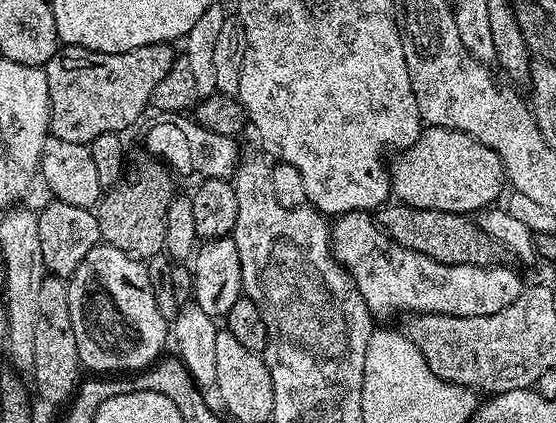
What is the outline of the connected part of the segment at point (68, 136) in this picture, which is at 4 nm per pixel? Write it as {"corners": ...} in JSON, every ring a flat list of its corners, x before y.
{"corners":[[158,42,152,46,142,46,141,48,133,48,129,52,117,52,116,54,106,54,105,52,97,52,89,48,81,48,80,46,60,45,57,53,49,59,45,67,47,79,49,80,49,102,51,104,51,128,50,137,60,138,61,140,69,140,73,144,89,144,93,140,97,140,97,136,105,136,106,134,119,134,123,132,126,126,131,126,143,114,143,109,151,106,151,97,157,88,157,84,161,84,161,80,165,80,165,76,173,68,173,64,177,61,177,54,171,51,172,47,165,42]]}

